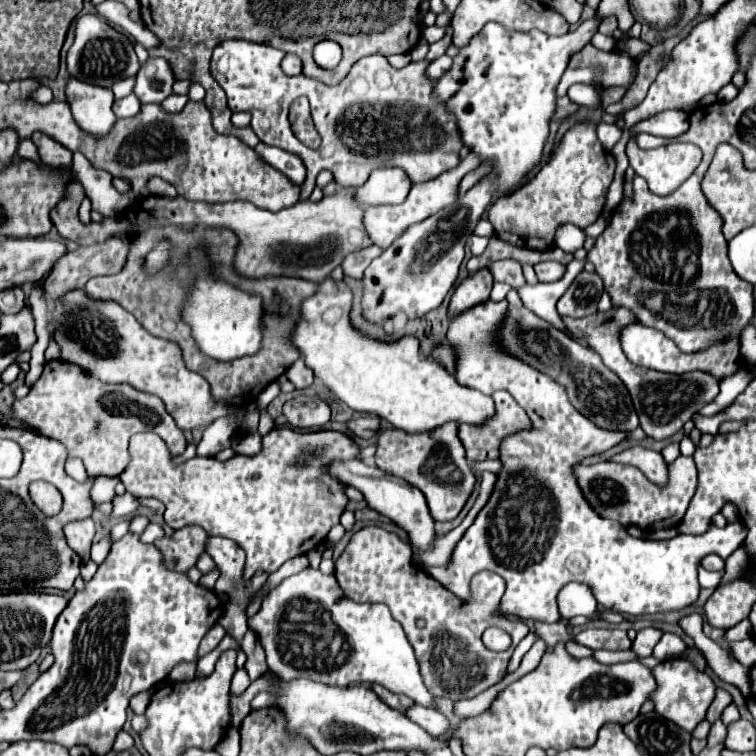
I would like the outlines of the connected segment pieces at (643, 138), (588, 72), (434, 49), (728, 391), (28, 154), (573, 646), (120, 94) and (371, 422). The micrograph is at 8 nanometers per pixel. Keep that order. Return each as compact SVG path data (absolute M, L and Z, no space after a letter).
M639 134L637 136L637 146L639 148L657 148L657 146L663 146L663 144L667 144L667 142L673 142L673 138L671 140L667 140L667 138L657 138L657 136L651 136L651 134Z
M583 66L583 68L567 68L557 90L559 90L559 96L565 94L565 90L573 84L573 82L583 82L583 84L593 84L597 80L597 76L601 74L601 68L593 68L593 66Z
M447 28L447 36L445 36L443 40L439 40L437 44L431 44L431 46L429 46L429 52L427 52L427 56L431 56L431 60L433 60L433 58L437 58L437 56L445 54L445 50L447 50L449 42L451 42L451 28Z
M743 366L739 372L735 372L733 376L729 376L729 378L725 378L723 382L721 382L721 392L715 396L715 400L713 402L709 402L703 410L701 410L701 414L705 414L705 416L711 416L711 414L717 414L717 412L721 412L721 410L725 410L729 404L733 404L733 400L745 390L745 386L749 384L749 380L753 378L753 366Z
M25 138L25 140L19 142L19 150L17 150L17 154L19 154L21 158L25 158L25 160L35 160L35 162L39 162L37 148L35 148L35 144L33 144L29 138Z
M569 640L569 642L565 644L565 648L567 648L567 652L569 652L573 658L587 658L587 656L593 654L593 650L589 650L587 646L581 646L581 644L573 642L573 640Z
M129 78L129 80L123 80L123 82L117 82L117 84L113 86L115 98L117 98L117 100L121 100L121 98L129 96L129 94L133 92L133 84L135 84L135 80L133 80L133 78Z
M357 418L357 420L349 420L347 428L359 436L359 438L371 438L377 430L379 430L379 418Z

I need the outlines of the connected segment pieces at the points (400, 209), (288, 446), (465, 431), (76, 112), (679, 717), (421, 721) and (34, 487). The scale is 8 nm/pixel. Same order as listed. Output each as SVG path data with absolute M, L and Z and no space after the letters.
M463 154L461 162L459 162L455 168L451 168L451 170L439 174L439 176L433 178L433 180L411 184L411 190L409 190L407 200L405 200L403 204L397 204L397 206L367 206L367 208L365 208L365 214L363 214L363 226L365 226L367 234L369 234L369 238L373 240L373 244L379 246L379 248L383 248L383 250L389 248L391 242L393 242L405 228L409 228L409 226L415 224L415 222L421 222L421 220L429 218L429 216L435 214L437 210L441 210L441 208L449 206L451 202L455 202L455 198L457 198L457 186L459 186L459 182L461 182L461 178L463 178L469 170L475 170L475 168L477 168L477 158L475 158L473 154Z
M273 428L263 436L263 450L257 456L233 456L227 462L217 458L195 456L181 464L175 464L175 456L167 450L167 444L153 432L135 434L129 442L131 462L119 476L125 488L137 496L153 496L165 502L167 518L165 522L179 530L187 524L199 524L209 536L225 536L237 542L247 554L243 580L249 580L255 570L277 570L289 558L307 554L315 546L323 544L327 532L339 524L339 516L345 510L347 496L343 494L343 484L327 476L321 468L333 460L357 458L359 448L355 442L341 432L295 432L289 428Z
M495 392L495 418L487 418L483 426L459 424L459 438L467 450L467 462L477 462L499 454L499 442L507 434L525 430L529 426L527 414L507 392Z
M71 78L67 84L67 102L77 126L95 138L107 136L117 122L111 88L91 86Z
M671 658L663 664L653 668L653 676L657 680L657 690L651 694L651 700L655 702L655 712L663 718L675 722L679 728L693 732L693 728L705 720L707 708L715 700L715 682L705 674L695 670L687 660L683 658Z
M415 704L413 708L409 708L409 710L405 712L405 716L411 718L413 722L417 722L423 730L427 730L427 732L433 734L433 736L445 736L445 734L449 734L449 730L451 730L449 720L447 720L441 712L429 710L429 708L421 706L421 704Z
M33 482L29 486L31 492L31 500L47 514L47 516L55 516L61 512L63 508L63 496L61 492L49 484L49 482Z

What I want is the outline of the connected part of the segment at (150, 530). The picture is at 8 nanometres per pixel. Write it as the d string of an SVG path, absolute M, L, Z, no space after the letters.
M151 522L151 524L147 524L147 528L145 528L145 532L141 534L141 542L145 542L145 544L149 544L149 542L155 542L157 538L161 538L161 536L163 536L163 528Z

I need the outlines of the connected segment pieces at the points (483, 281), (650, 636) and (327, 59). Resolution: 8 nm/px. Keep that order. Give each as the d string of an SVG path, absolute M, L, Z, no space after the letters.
M487 268L479 270L477 274L469 276L467 280L463 280L455 294L451 296L451 304L449 304L449 320L453 316L459 316L463 314L465 310L469 310L471 306L477 306L477 304L483 304L489 300L489 292L491 292L491 286L493 286L493 278L489 274Z
M643 628L637 632L637 638L633 640L633 646L631 650L637 654L637 658L647 658L653 654L653 648L655 644L659 642L661 638L661 630L655 630L655 628Z
M321 40L315 44L313 60L317 66L325 70L333 70L341 62L341 46L331 40Z

